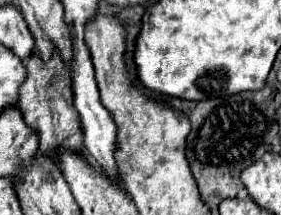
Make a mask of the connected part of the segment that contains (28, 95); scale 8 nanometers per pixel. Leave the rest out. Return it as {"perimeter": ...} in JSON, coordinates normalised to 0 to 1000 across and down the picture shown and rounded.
{"perimeter":[[[192,219],[192,247],[178,284],[149,284],[135,247],[100,265],[93,284],[100,358],[85,367],[85,395],[71,395],[71,470],[64,507],[85,535],[85,563],[135,619],[142,637],[142,693],[164,721],[192,721],[206,674],[228,674],[256,702],[292,702],[292,609],[278,563],[278,516],[256,479],[256,414],[249,414],[249,321],[228,302],[214,237]]]}

